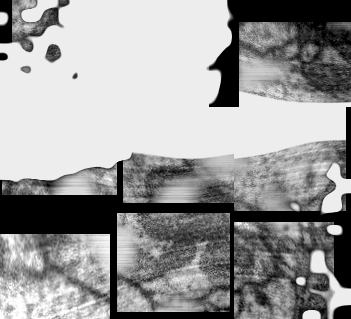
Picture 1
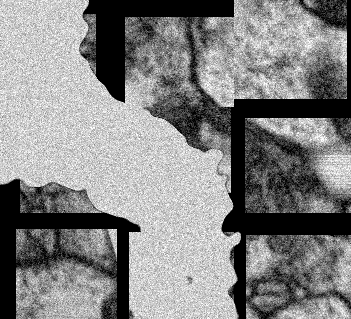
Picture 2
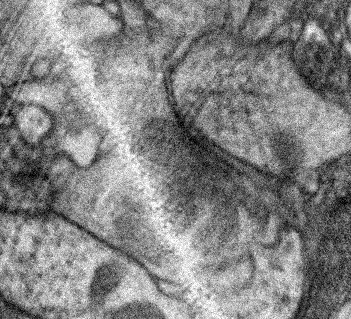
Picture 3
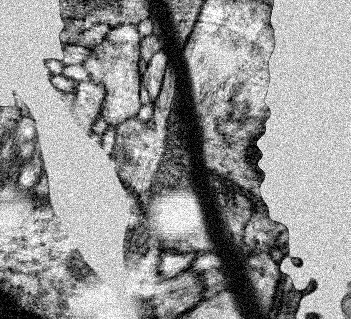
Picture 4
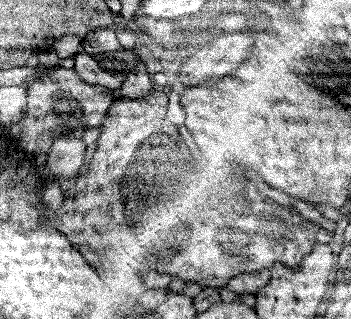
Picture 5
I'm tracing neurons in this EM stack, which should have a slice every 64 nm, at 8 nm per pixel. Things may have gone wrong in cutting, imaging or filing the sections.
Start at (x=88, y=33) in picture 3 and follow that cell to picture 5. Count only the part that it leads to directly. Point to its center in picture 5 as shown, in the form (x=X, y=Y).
(x=98, y=43)

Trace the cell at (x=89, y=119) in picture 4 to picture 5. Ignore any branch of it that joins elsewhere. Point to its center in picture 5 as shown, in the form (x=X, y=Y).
(x=11, y=102)

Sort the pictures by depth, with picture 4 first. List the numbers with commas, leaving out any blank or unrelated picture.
4, 2, 3, 1, 5

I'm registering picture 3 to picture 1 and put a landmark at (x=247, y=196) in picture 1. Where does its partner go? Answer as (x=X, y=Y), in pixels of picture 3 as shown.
(x=255, y=157)

